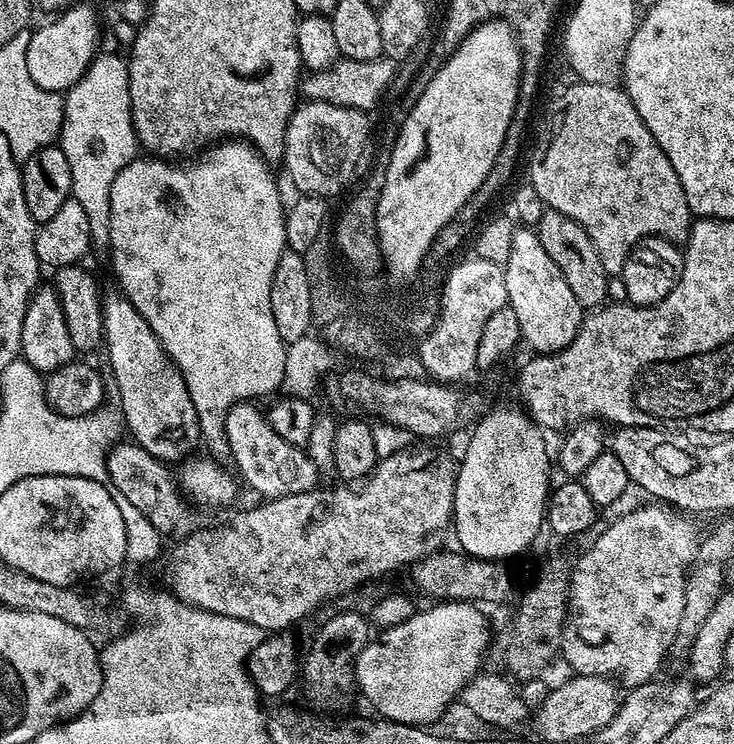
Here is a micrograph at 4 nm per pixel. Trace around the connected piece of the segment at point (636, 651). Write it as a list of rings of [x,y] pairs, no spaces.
[[[648,502],[645,508],[636,508],[620,516],[588,549],[584,556],[574,560],[570,572],[570,619],[564,629],[562,660],[577,676],[621,676],[625,685],[647,684],[657,675],[664,655],[669,655],[678,634],[682,606],[686,602],[688,567],[696,557],[698,534],[687,515]]]

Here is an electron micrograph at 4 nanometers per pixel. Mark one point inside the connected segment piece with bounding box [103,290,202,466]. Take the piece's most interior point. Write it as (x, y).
(157, 411)

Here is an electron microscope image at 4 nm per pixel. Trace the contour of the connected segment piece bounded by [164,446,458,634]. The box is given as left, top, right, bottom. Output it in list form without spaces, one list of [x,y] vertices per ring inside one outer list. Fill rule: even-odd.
[[[409,447],[407,450],[395,452],[393,456],[385,456],[377,463],[376,469],[367,480],[359,486],[340,486],[337,492],[320,492],[313,490],[302,494],[290,494],[277,500],[260,502],[257,508],[248,508],[240,512],[229,524],[216,528],[213,532],[193,531],[192,535],[183,537],[180,545],[168,556],[168,565],[164,568],[164,576],[168,579],[167,587],[173,596],[178,597],[183,604],[191,604],[193,608],[206,609],[209,612],[238,618],[258,626],[265,633],[276,634],[281,630],[288,630],[291,624],[299,622],[303,616],[308,616],[319,604],[364,584],[367,580],[376,580],[395,568],[407,569],[424,556],[432,552],[441,551],[445,547],[444,535],[449,535],[452,524],[452,503],[454,502],[454,490],[456,489],[456,474],[458,471],[457,461],[451,460],[444,452],[435,452],[432,448]]]

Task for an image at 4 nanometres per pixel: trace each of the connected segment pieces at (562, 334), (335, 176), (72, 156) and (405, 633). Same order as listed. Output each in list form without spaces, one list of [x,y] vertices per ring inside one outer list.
[[[517,227],[514,243],[510,246],[510,258],[502,267],[506,278],[507,307],[518,314],[523,343],[529,344],[536,354],[560,352],[570,346],[584,324],[586,310],[578,298],[574,298],[566,278],[562,278],[562,270],[554,266],[533,229]]]
[[[308,100],[293,112],[286,126],[282,167],[303,195],[332,198],[355,174],[368,144],[367,111]]]
[[[116,54],[93,57],[86,74],[65,95],[63,126],[58,146],[70,165],[73,199],[86,211],[90,225],[91,253],[107,259],[110,246],[110,189],[119,170],[137,157],[133,130],[132,103],[129,100],[127,59]]]
[[[445,600],[431,605],[433,608],[417,610],[402,626],[385,628],[380,637],[369,639],[367,646],[356,659],[356,686],[359,695],[364,695],[379,715],[385,720],[432,726],[436,719],[451,706],[463,692],[464,687],[479,676],[480,663],[488,648],[488,620],[479,612],[475,603],[466,600]]]

